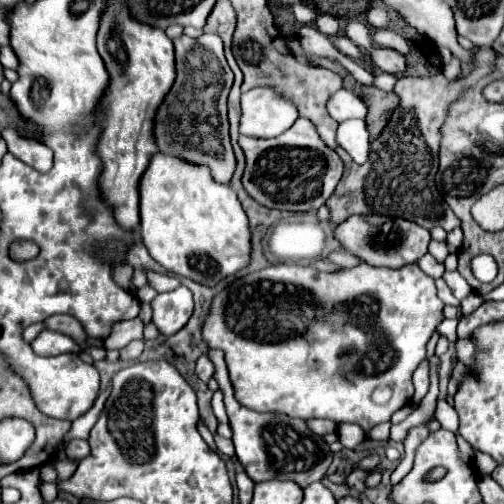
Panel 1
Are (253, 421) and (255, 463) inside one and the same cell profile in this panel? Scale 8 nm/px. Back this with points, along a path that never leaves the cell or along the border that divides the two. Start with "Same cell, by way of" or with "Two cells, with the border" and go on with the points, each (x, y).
Same cell, by way of (256, 441)

